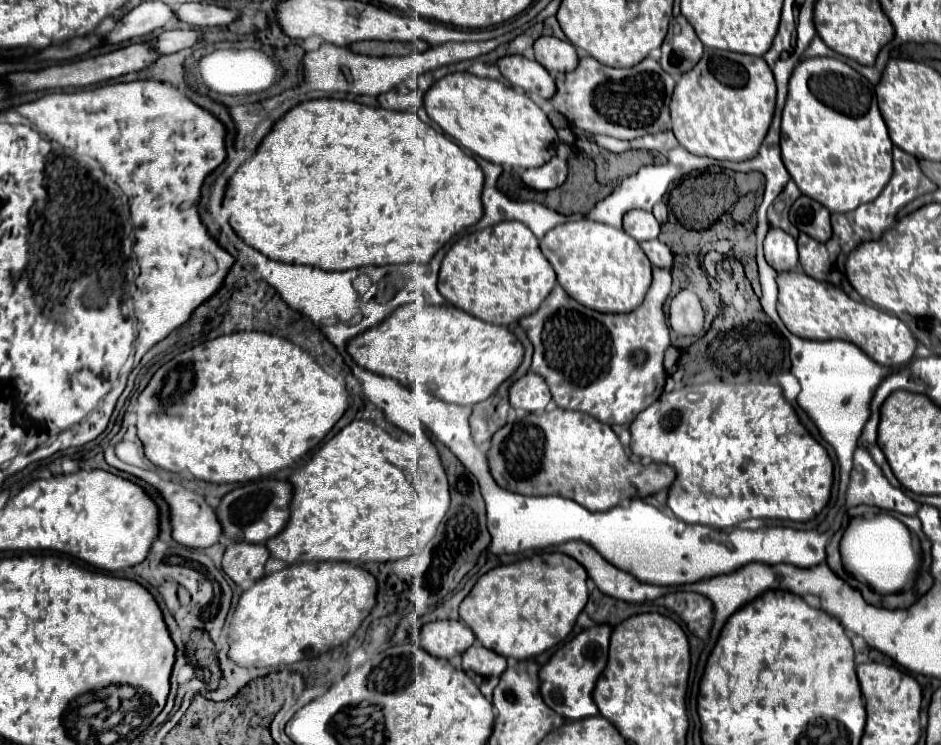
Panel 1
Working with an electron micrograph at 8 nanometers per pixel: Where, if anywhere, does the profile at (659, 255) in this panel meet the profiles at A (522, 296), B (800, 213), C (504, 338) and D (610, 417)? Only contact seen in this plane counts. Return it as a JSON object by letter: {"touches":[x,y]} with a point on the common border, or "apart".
{"A":"apart","B":"apart","C":"apart","D":{"touches":[662,268]}}

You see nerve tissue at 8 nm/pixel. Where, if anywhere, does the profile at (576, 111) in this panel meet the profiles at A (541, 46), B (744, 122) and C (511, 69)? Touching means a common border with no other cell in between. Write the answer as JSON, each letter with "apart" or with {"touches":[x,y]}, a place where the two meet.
{"A":{"touches":[569,71]},"B":{"touches":[671,100]},"C":{"touches":[556,88]}}

